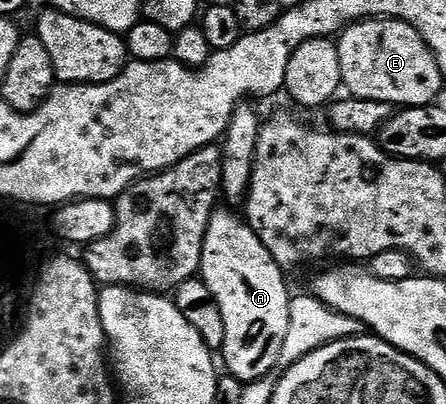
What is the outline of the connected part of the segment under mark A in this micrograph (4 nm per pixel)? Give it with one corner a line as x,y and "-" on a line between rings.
216,208
203,244
201,280
213,291
225,319
225,343
221,350
226,372
241,383
262,381
284,360
285,337
289,335
292,290
287,290
285,271
269,255
265,243
238,212

